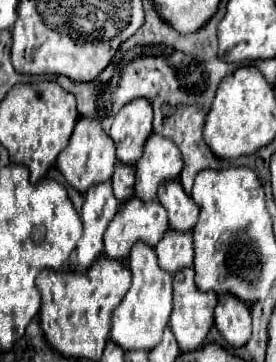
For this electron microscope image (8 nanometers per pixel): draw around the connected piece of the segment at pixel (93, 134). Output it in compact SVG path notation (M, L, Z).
M80 118L72 134L72 142L60 152L58 158L58 168L68 180L68 184L76 188L80 194L86 194L88 188L100 182L108 182L114 174L114 166L116 166L116 144L112 142L112 138L102 130L100 122Z

